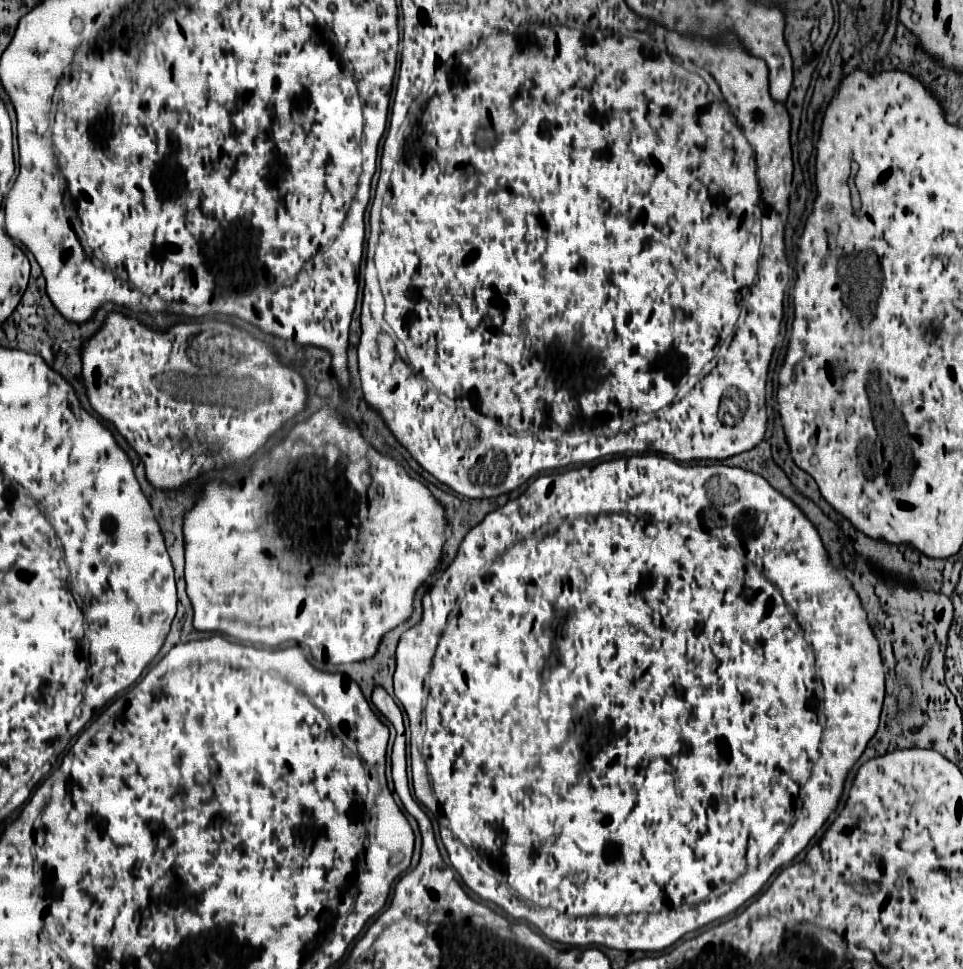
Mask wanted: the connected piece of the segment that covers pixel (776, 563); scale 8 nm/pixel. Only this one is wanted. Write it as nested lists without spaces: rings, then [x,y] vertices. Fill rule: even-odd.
[[[648,454],[648,456],[622,456],[622,458],[612,458],[612,460],[604,460],[604,462],[598,462],[598,464],[590,464],[590,466],[580,466],[580,468],[570,468],[570,470],[564,470],[564,472],[556,472],[556,474],[548,474],[548,476],[538,476],[538,478],[536,478],[536,480],[534,480],[534,482],[532,482],[532,484],[530,484],[530,486],[528,486],[528,488],[526,488],[526,490],[524,490],[524,492],[522,492],[522,494],[520,494],[520,496],[518,496],[518,498],[514,498],[514,500],[510,500],[510,502],[508,502],[508,504],[504,504],[504,506],[502,506],[502,508],[498,508],[498,510],[494,510],[494,512],[490,512],[490,514],[488,514],[488,516],[486,516],[486,518],[484,518],[484,520],[482,520],[482,522],[480,522],[480,524],[478,524],[478,526],[474,526],[474,528],[472,528],[472,530],[470,530],[470,532],[468,532],[468,534],[466,534],[466,538],[464,538],[464,540],[462,540],[462,544],[460,544],[460,550],[458,550],[458,554],[456,554],[456,558],[454,558],[454,562],[452,562],[452,564],[450,564],[450,566],[448,566],[448,568],[446,568],[446,570],[444,570],[444,574],[442,574],[442,576],[440,576],[440,578],[438,578],[438,580],[436,580],[436,582],[434,582],[434,584],[432,584],[432,586],[430,586],[430,590],[428,590],[428,592],[426,592],[426,594],[424,594],[424,598],[422,598],[422,604],[424,604],[424,616],[422,616],[422,620],[420,620],[420,622],[418,622],[418,624],[416,624],[416,626],[412,626],[412,628],[410,628],[410,630],[408,630],[408,632],[404,632],[404,634],[402,634],[402,638],[400,638],[400,642],[398,642],[398,650],[396,650],[396,672],[394,672],[394,694],[396,694],[396,698],[398,698],[398,700],[400,700],[400,704],[402,704],[402,706],[404,706],[404,710],[406,710],[406,714],[408,714],[408,718],[410,718],[410,730],[412,730],[412,784],[414,784],[414,794],[416,794],[416,798],[418,798],[418,800],[420,800],[420,802],[422,802],[422,804],[424,804],[424,806],[426,806],[426,808],[428,808],[428,810],[430,810],[430,812],[432,812],[432,814],[436,814],[436,816],[438,816],[438,820],[440,820],[440,836],[442,836],[442,842],[444,842],[444,846],[446,846],[446,850],[448,850],[448,856],[450,856],[450,862],[452,862],[452,866],[454,866],[454,868],[456,868],[456,872],[458,872],[458,874],[460,874],[460,876],[462,876],[462,880],[464,880],[464,884],[466,884],[466,886],[468,886],[468,888],[470,888],[470,890],[472,890],[472,892],[476,892],[476,894],[478,894],[478,896],[480,896],[480,898],[482,898],[482,900],[488,900],[488,902],[494,902],[494,904],[498,904],[498,906],[500,906],[500,908],[504,908],[504,910],[505,910],[505,913],[506,913],[506,914],[507,914],[507,913],[508,913],[508,915],[509,915],[509,916],[510,916],[510,917],[512,917],[512,918],[516,918],[516,920],[524,920],[524,922],[528,922],[528,924],[532,924],[532,927],[534,927],[534,928],[535,928],[535,929],[536,929],[536,930],[537,930],[537,931],[538,931],[538,932],[539,932],[539,933],[540,933],[540,934],[541,934],[541,935],[542,935],[542,936],[543,936],[543,937],[544,937],[544,938],[545,938],[545,939],[547,939],[547,940],[549,940],[549,941],[550,941],[550,942],[562,942],[562,944],[572,944],[572,946],[590,946],[590,944],[600,944],[600,946],[606,946],[606,948],[616,948],[616,950],[642,950],[642,952],[660,952],[660,950],[664,950],[664,948],[668,948],[668,946],[672,946],[672,944],[674,944],[674,942],[676,942],[676,940],[680,940],[680,938],[682,938],[682,936],[684,936],[684,934],[688,934],[688,932],[694,932],[694,930],[698,930],[698,928],[704,928],[704,926],[706,926],[706,924],[712,924],[712,922],[716,922],[716,920],[722,920],[722,918],[726,918],[726,916],[730,916],[730,914],[734,914],[734,912],[736,912],[736,910],[738,910],[738,908],[740,908],[740,906],[744,906],[744,904],[746,904],[746,902],[748,902],[748,900],[750,900],[750,898],[754,898],[754,896],[756,896],[756,894],[758,894],[758,892],[760,892],[760,890],[762,890],[762,886],[764,886],[764,884],[766,884],[766,882],[768,882],[768,878],[770,878],[770,876],[772,876],[772,874],[774,874],[774,872],[776,872],[776,870],[778,870],[778,868],[782,868],[782,866],[784,866],[784,864],[790,864],[790,862],[792,862],[792,858],[794,858],[794,856],[798,856],[798,854],[800,854],[800,852],[802,852],[802,850],[804,850],[804,848],[806,848],[806,846],[808,846],[808,842],[810,842],[810,840],[812,840],[812,838],[814,838],[814,836],[816,836],[816,832],[818,832],[818,830],[820,830],[820,828],[822,828],[822,826],[824,826],[824,822],[826,822],[826,820],[828,820],[828,818],[830,818],[830,814],[832,814],[832,812],[834,812],[834,810],[836,810],[836,808],[838,808],[838,802],[840,802],[840,798],[842,798],[842,790],[844,790],[844,782],[846,782],[846,776],[848,776],[848,772],[850,772],[850,770],[852,770],[852,766],[854,766],[854,764],[856,764],[856,762],[858,762],[858,758],[860,758],[860,756],[862,756],[862,752],[864,752],[864,750],[866,750],[866,746],[868,746],[868,742],[870,742],[870,738],[872,738],[872,736],[874,736],[874,734],[876,734],[876,730],[878,730],[878,724],[880,724],[880,712],[882,712],[882,702],[884,702],[884,694],[886,694],[886,692],[884,692],[884,678],[886,678],[886,668],[884,668],[884,662],[882,662],[882,654],[880,654],[880,644],[878,644],[878,640],[876,640],[876,636],[874,636],[874,632],[872,632],[872,628],[870,628],[870,622],[868,622],[868,616],[866,616],[866,610],[864,610],[864,606],[862,606],[862,602],[860,602],[860,598],[858,598],[858,594],[856,594],[856,592],[854,592],[854,588],[852,588],[852,584],[850,584],[850,582],[848,582],[848,578],[846,578],[846,574],[844,574],[844,570],[840,570],[840,568],[838,568],[838,566],[836,566],[836,564],[832,564],[832,560],[830,560],[830,556],[828,556],[828,552],[826,552],[826,548],[824,548],[824,544],[822,544],[822,540],[820,540],[820,534],[818,534],[818,530],[816,530],[816,528],[814,528],[814,524],[812,524],[812,522],[810,522],[810,520],[808,520],[808,518],[806,518],[806,516],[804,516],[804,512],[802,512],[802,510],[800,510],[800,508],[798,508],[798,506],[796,506],[796,504],[794,504],[794,502],[790,502],[790,500],[788,500],[788,498],[786,498],[786,496],[782,496],[782,494],[780,494],[780,492],[778,492],[778,490],[774,490],[774,488],[772,488],[772,486],[770,486],[770,484],[768,484],[768,482],[766,482],[766,480],[764,480],[764,478],[762,478],[762,476],[760,476],[760,474],[754,474],[754,472],[748,472],[748,470],[742,470],[742,468],[736,468],[736,466],[734,466],[734,468],[732,468],[732,466],[724,466],[724,464],[710,464],[710,466],[704,466],[704,464],[694,464],[694,466],[692,466],[692,464],[678,464],[678,462],[674,462],[674,460],[670,460],[670,458],[666,458],[666,456],[658,456],[658,454]],[[602,504],[614,504],[614,512],[606,512],[606,508],[602,508]]]

